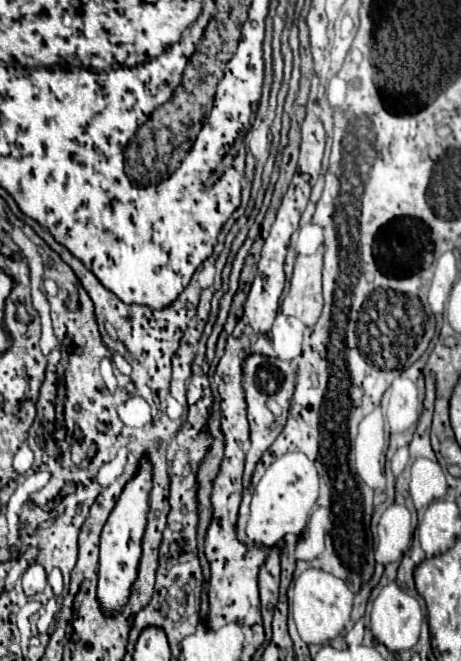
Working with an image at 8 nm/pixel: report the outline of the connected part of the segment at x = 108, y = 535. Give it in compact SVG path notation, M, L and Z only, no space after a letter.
M143 456L139 460L139 468L135 476L125 484L121 496L111 510L99 542L99 580L97 580L97 600L101 602L103 614L119 614L119 610L127 604L131 586L137 580L137 568L141 558L141 540L147 526L149 512L149 490L151 490L151 462Z

